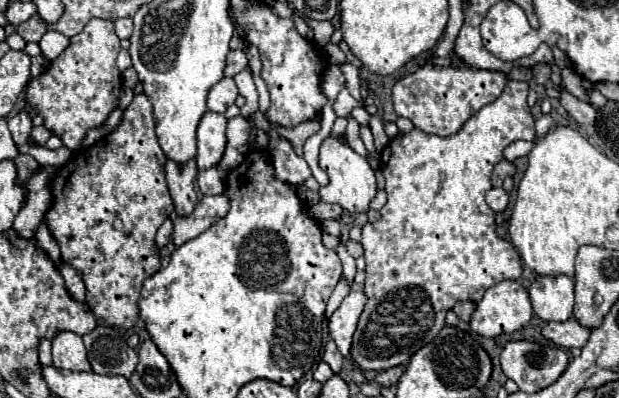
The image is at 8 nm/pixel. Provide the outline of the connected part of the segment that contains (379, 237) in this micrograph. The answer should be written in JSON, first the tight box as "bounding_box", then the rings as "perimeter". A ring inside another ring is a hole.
{"bounding_box":[352,81,536,371],"perimeter":[[[508,81],[502,95],[474,113],[454,137],[434,137],[420,129],[412,129],[410,133],[396,135],[380,153],[388,203],[382,207],[378,223],[366,223],[362,227],[360,239],[366,259],[364,293],[368,303],[354,333],[352,357],[362,369],[386,371],[396,365],[406,365],[422,345],[430,343],[440,333],[444,315],[456,301],[478,303],[486,289],[522,275],[520,255],[512,243],[498,239],[494,211],[486,205],[484,195],[492,187],[490,173],[494,165],[502,161],[502,151],[518,139],[536,141],[534,117],[526,103],[526,95],[526,81]]]}

